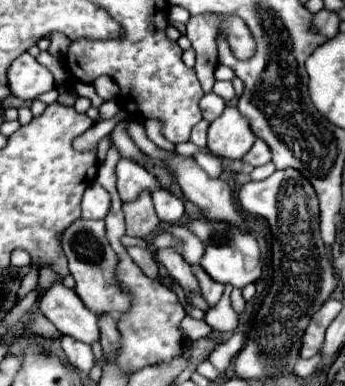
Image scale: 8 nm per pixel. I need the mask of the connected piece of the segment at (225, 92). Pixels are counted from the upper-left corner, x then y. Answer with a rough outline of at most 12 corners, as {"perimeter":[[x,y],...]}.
{"perimeter":[[216,81],[214,93],[226,101],[236,97],[230,81]]}

